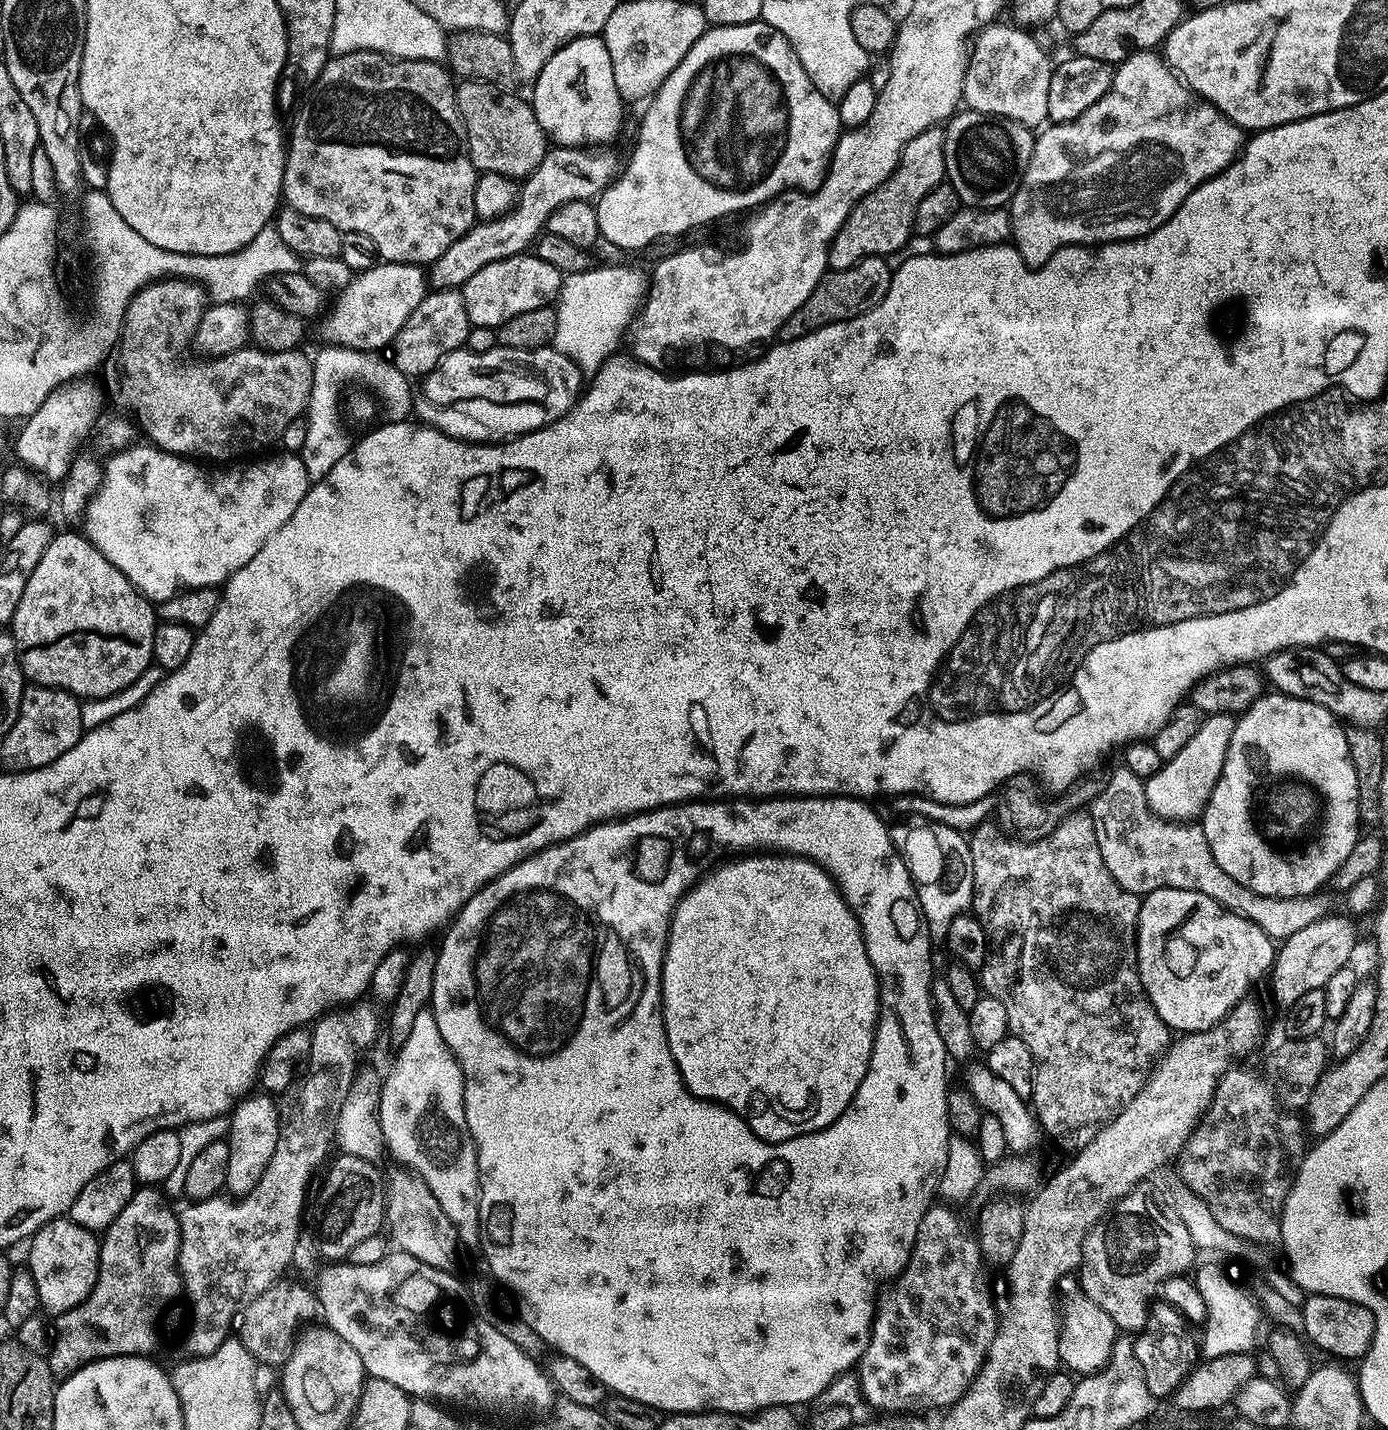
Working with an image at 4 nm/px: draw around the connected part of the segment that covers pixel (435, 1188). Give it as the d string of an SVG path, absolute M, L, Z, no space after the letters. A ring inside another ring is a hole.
M426 1010L418 1014L410 1038L399 1045L396 1061L392 1069L383 1077L380 1086L380 1124L384 1135L384 1148L392 1150L393 1156L402 1160L407 1169L424 1180L431 1194L438 1198L442 1211L457 1228L459 1243L466 1249L481 1243L482 1225L480 1222L480 1167L476 1143L466 1126L466 1110L464 1109L464 1075L456 1055L442 1042L442 1034L438 1030L438 1022L434 1022L434 1014Z

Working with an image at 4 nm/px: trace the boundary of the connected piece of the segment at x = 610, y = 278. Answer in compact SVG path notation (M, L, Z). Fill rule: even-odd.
M595 268L563 277L560 294L554 307L558 314L558 330L554 330L551 347L579 365L585 374L595 374L621 347L623 336L646 295L646 276L636 268Z

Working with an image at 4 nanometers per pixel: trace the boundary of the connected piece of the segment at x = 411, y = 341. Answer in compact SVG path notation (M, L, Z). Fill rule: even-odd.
M441 288L429 291L418 310L414 310L410 318L406 318L406 326L402 326L402 330L398 330L398 334L392 339L392 364L402 370L404 376L422 378L430 370L434 370L446 354L463 349L467 345L469 327L466 302L459 290Z

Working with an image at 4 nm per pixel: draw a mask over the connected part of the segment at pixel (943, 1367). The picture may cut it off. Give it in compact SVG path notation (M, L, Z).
M939 1206L929 1208L920 1223L920 1233L914 1242L914 1250L910 1254L907 1266L900 1271L899 1276L895 1277L894 1283L891 1285L891 1287L893 1286L892 1293L885 1300L883 1297L879 1301L876 1318L872 1322L870 1342L864 1353L860 1355L858 1375L860 1377L860 1395L865 1405L868 1403L870 1407L884 1412L880 1414L920 1414L925 1411L923 1408L947 1410L966 1394L968 1388L976 1380L976 1376L979 1375L984 1360L988 1357L988 1351L991 1343L994 1342L998 1325L996 1304L992 1301L992 1288L988 1285L988 1272L984 1266L986 1266L986 1259L980 1250L980 1241L974 1232L972 1234L971 1230L960 1221L959 1214L952 1208L939 1208Z

